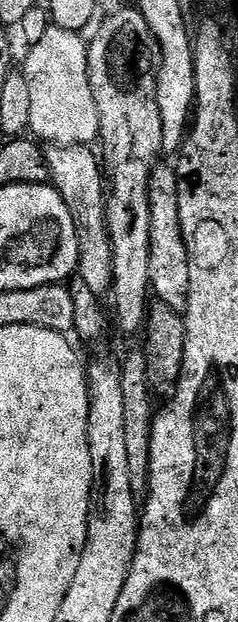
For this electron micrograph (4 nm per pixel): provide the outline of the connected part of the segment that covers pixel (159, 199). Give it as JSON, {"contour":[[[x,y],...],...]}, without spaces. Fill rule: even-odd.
{"contour":[[[162,162],[152,169],[149,177],[149,287],[158,301],[181,314],[187,306],[191,270],[179,226],[177,182],[176,171]]]}

